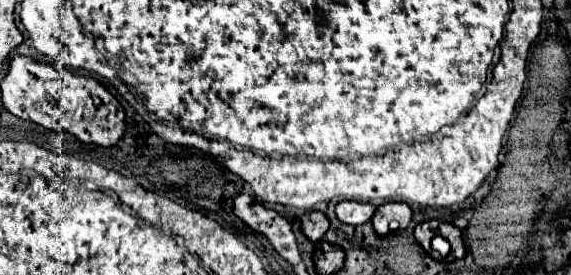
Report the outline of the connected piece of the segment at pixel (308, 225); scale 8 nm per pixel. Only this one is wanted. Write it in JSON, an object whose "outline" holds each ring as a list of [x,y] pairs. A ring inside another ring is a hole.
{"outline":[[[309,211],[301,217],[301,229],[311,241],[319,241],[327,229],[329,229],[329,219],[321,211]]]}

